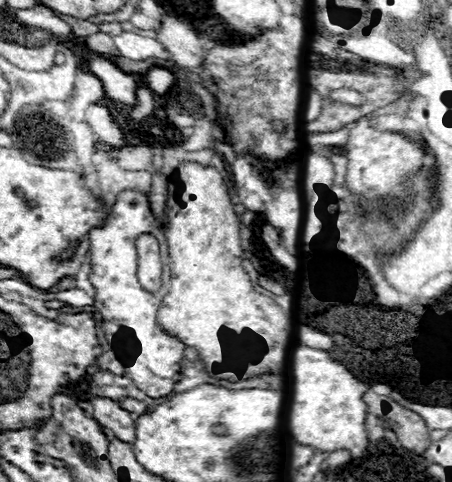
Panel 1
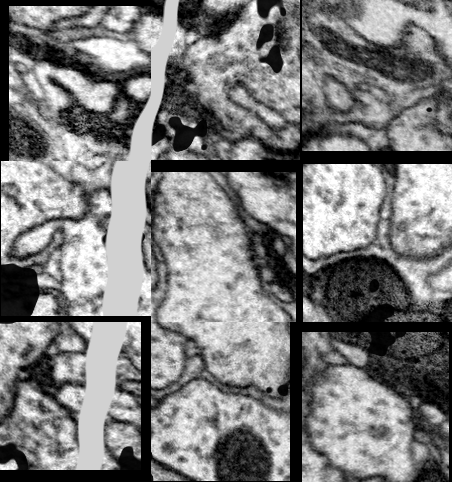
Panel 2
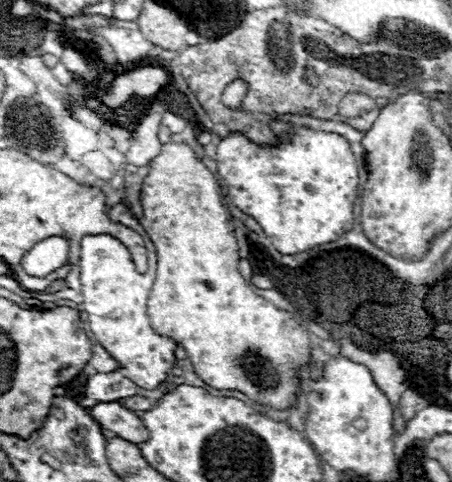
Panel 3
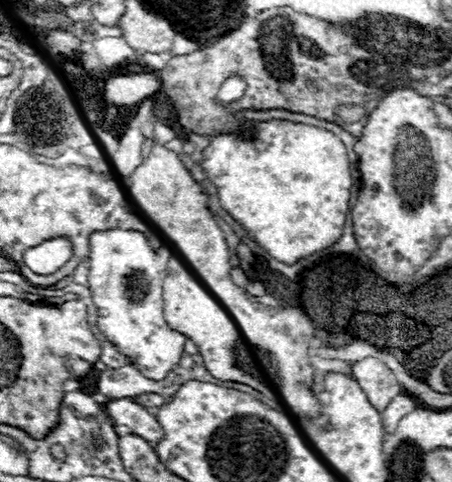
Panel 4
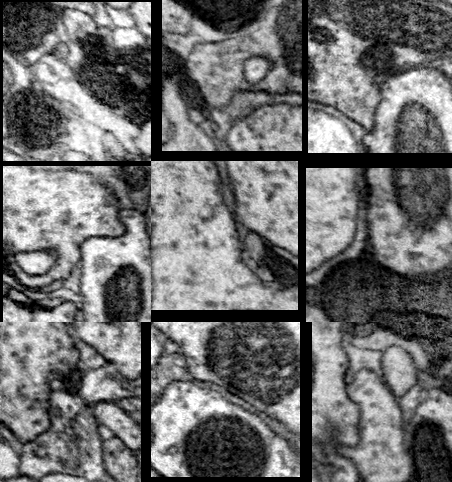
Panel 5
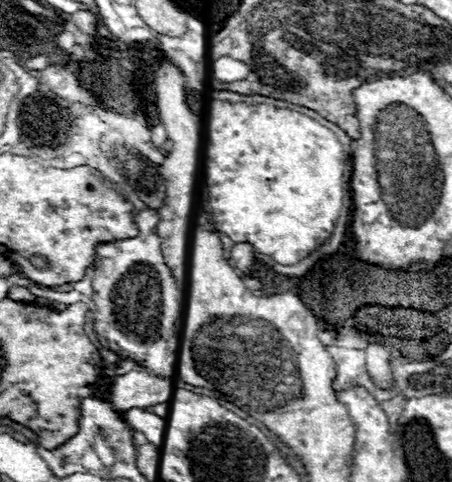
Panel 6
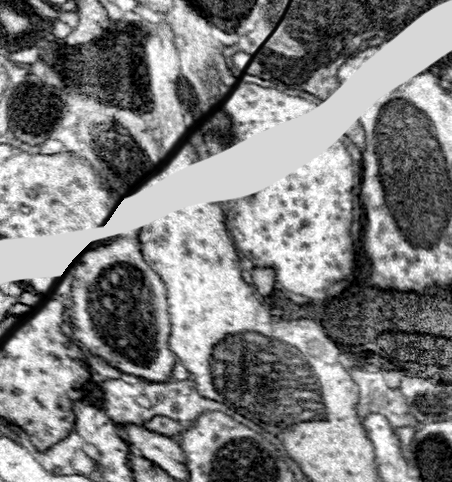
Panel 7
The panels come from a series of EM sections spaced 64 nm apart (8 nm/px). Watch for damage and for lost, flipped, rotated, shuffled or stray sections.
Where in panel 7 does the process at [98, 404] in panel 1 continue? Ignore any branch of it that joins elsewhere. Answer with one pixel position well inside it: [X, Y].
[162, 451]

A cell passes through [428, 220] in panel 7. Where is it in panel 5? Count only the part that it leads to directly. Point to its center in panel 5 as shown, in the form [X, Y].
[427, 177]

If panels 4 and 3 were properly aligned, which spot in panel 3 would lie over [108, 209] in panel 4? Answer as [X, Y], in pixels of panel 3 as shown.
[97, 217]

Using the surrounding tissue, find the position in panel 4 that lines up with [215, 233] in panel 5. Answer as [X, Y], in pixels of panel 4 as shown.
[201, 256]

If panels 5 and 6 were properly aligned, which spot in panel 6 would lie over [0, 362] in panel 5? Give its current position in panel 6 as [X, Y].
[21, 370]

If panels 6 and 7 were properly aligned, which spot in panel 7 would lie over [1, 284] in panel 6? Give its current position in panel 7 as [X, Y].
[5, 302]

